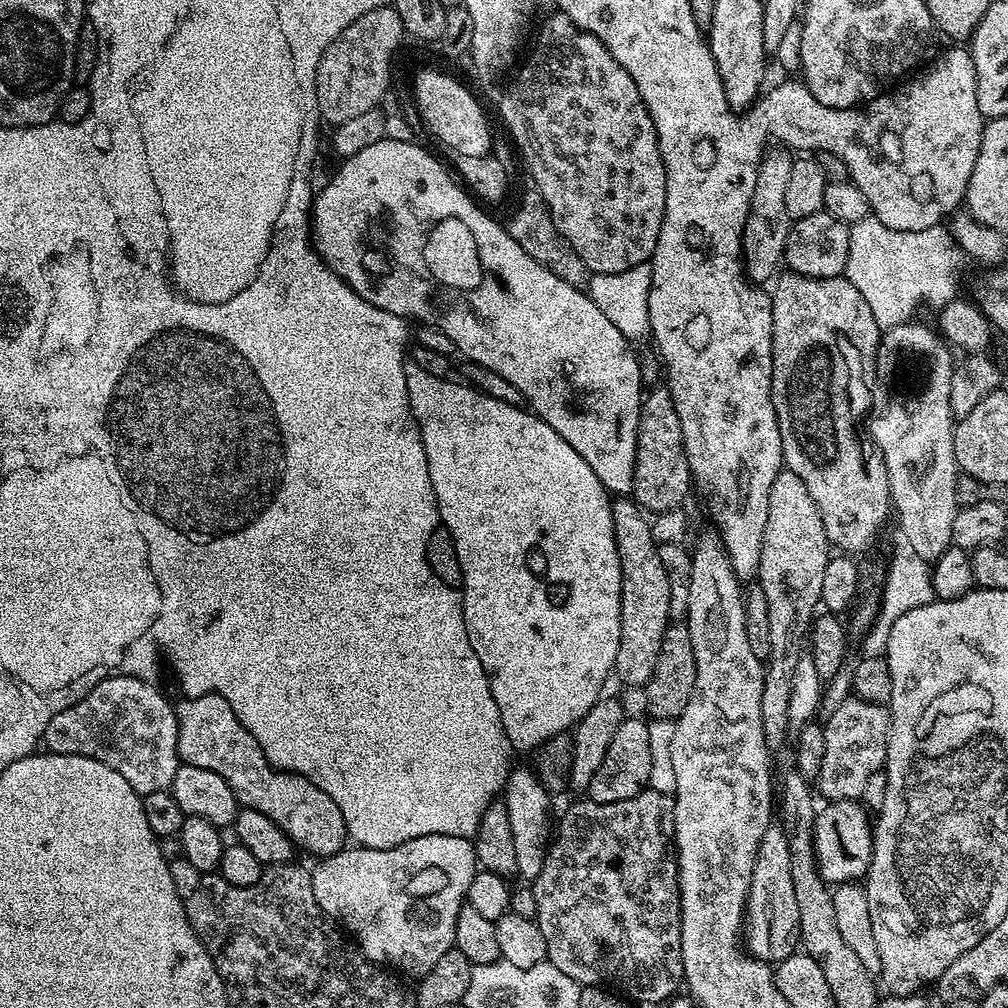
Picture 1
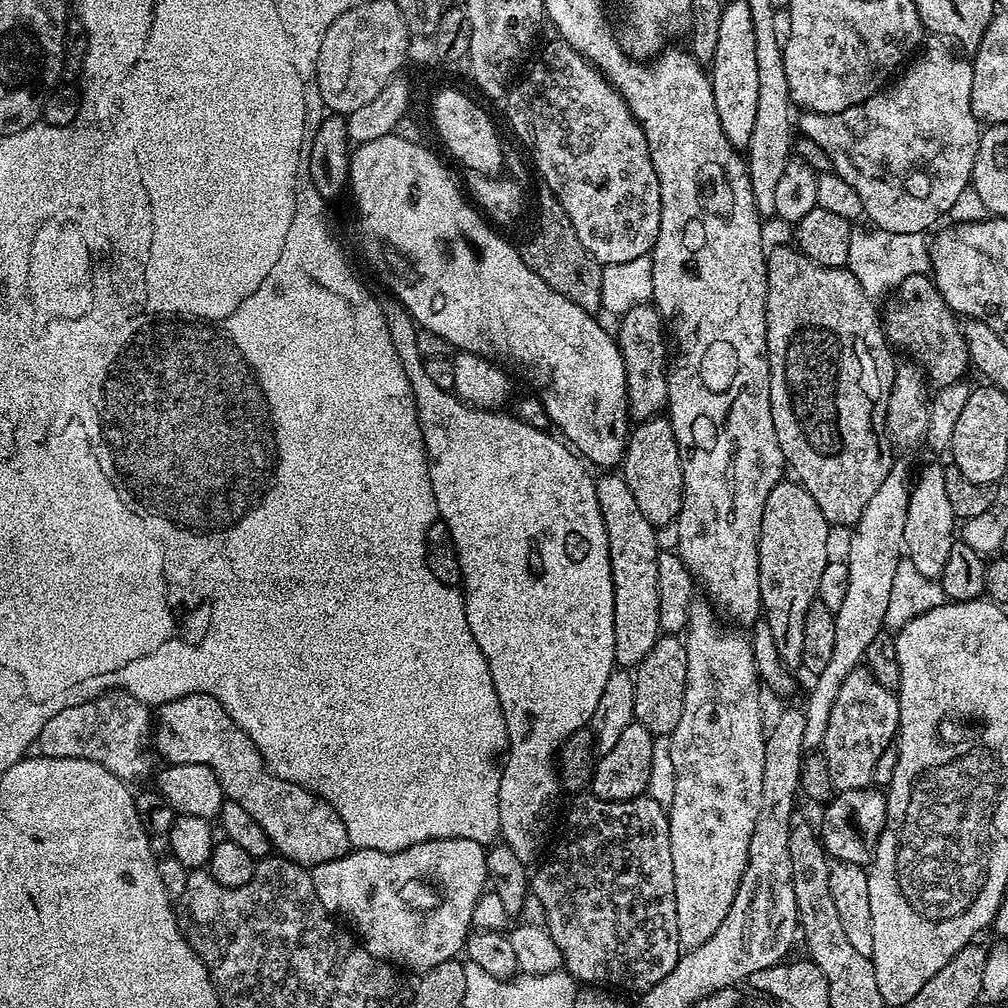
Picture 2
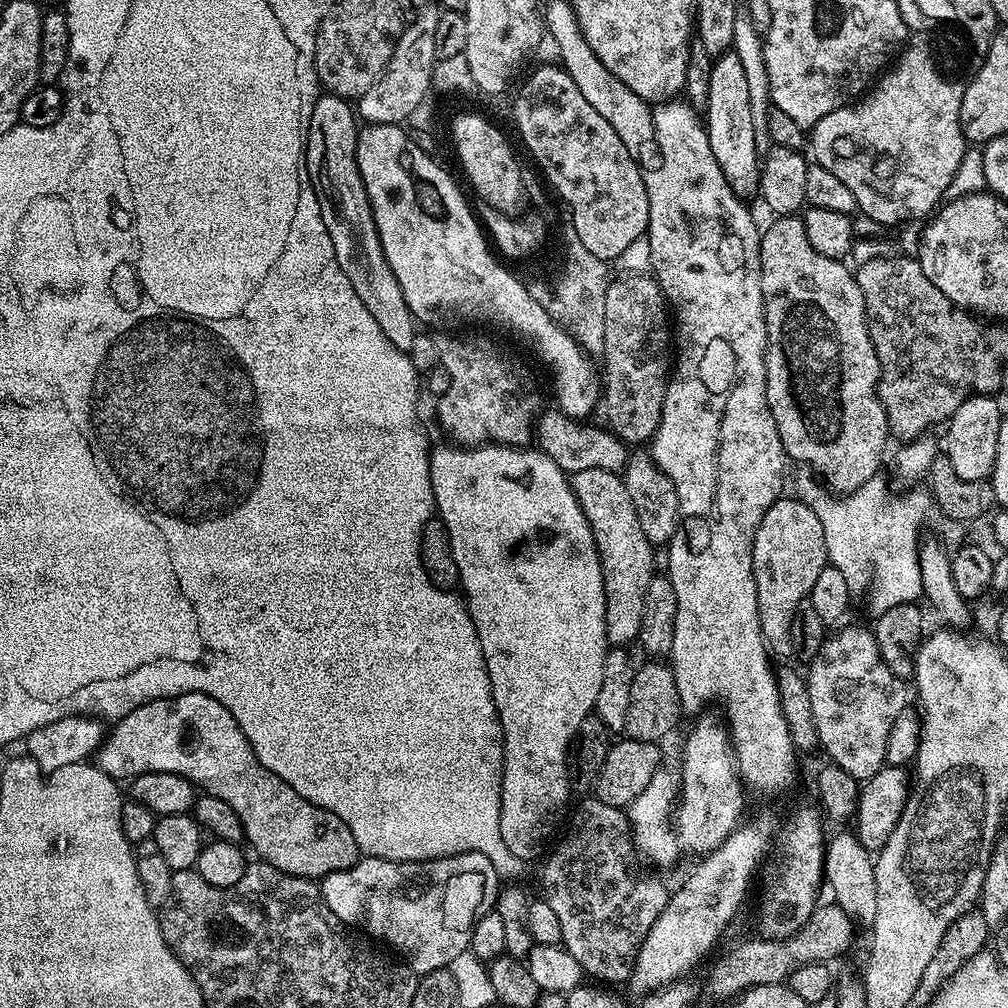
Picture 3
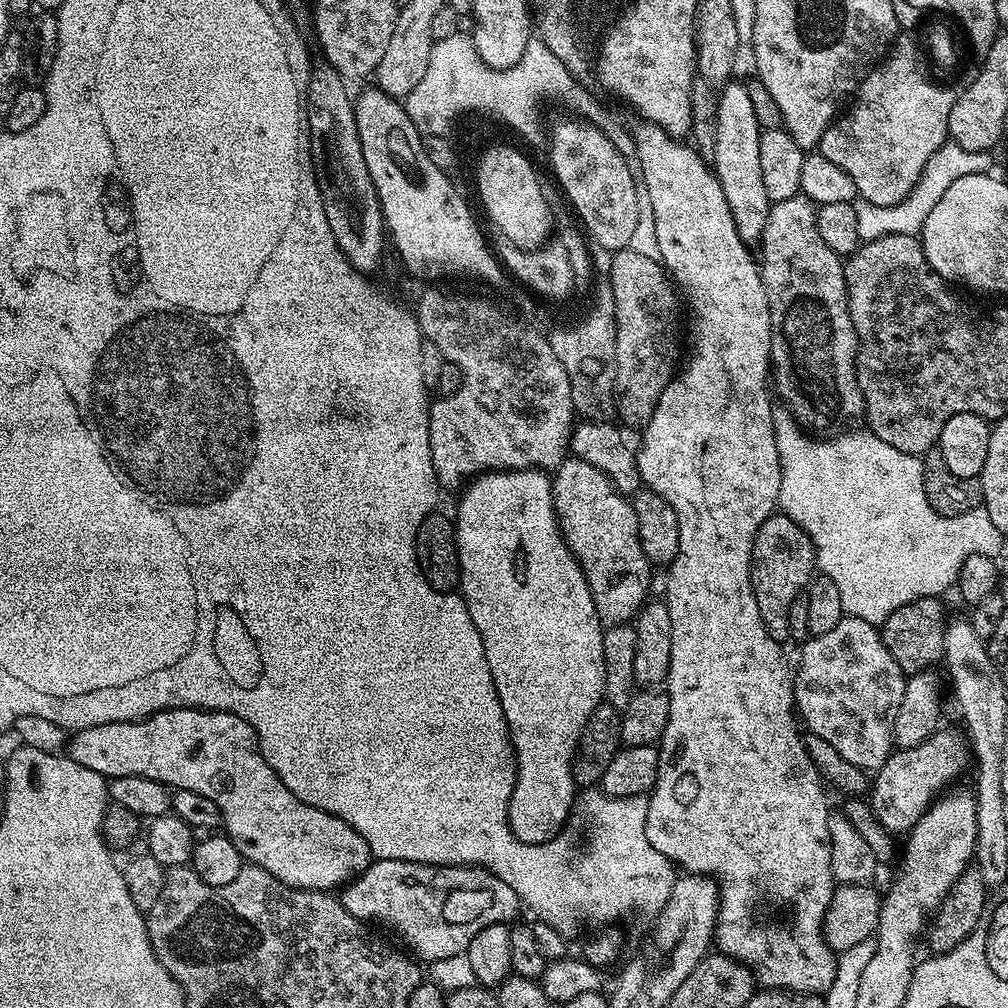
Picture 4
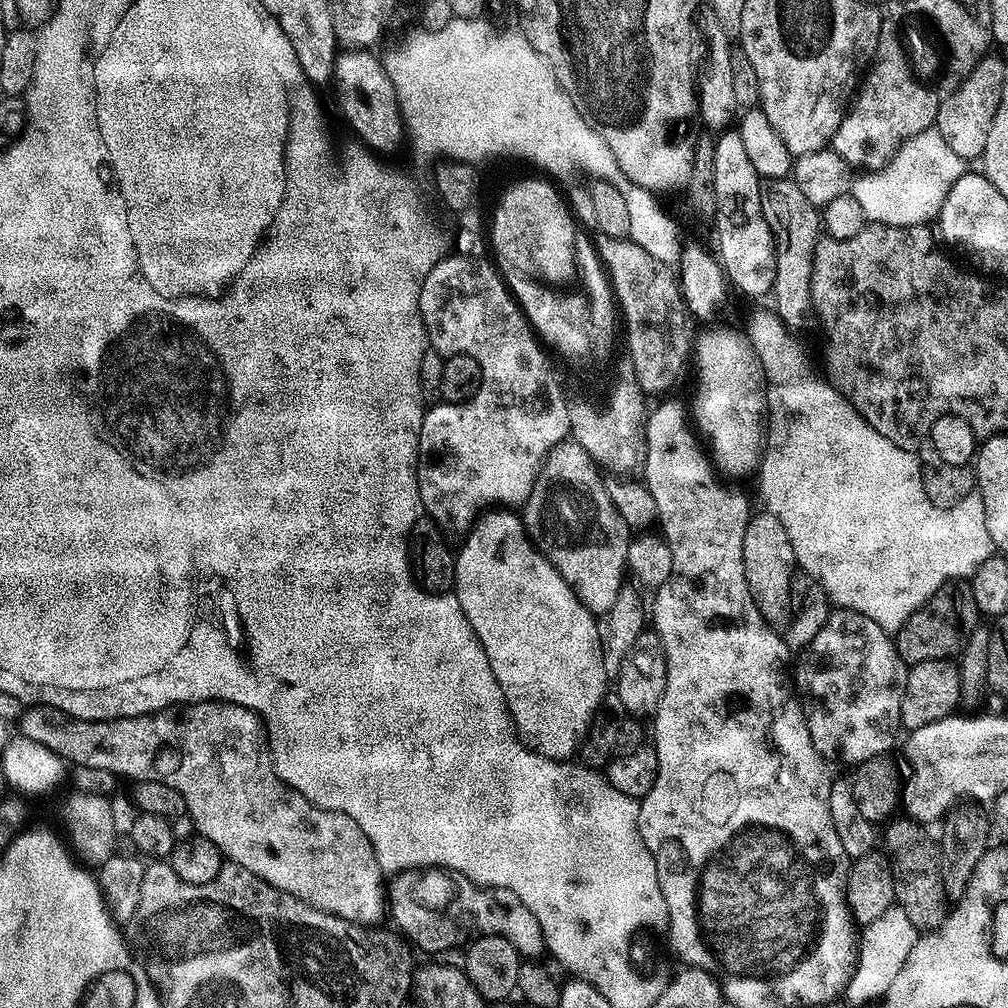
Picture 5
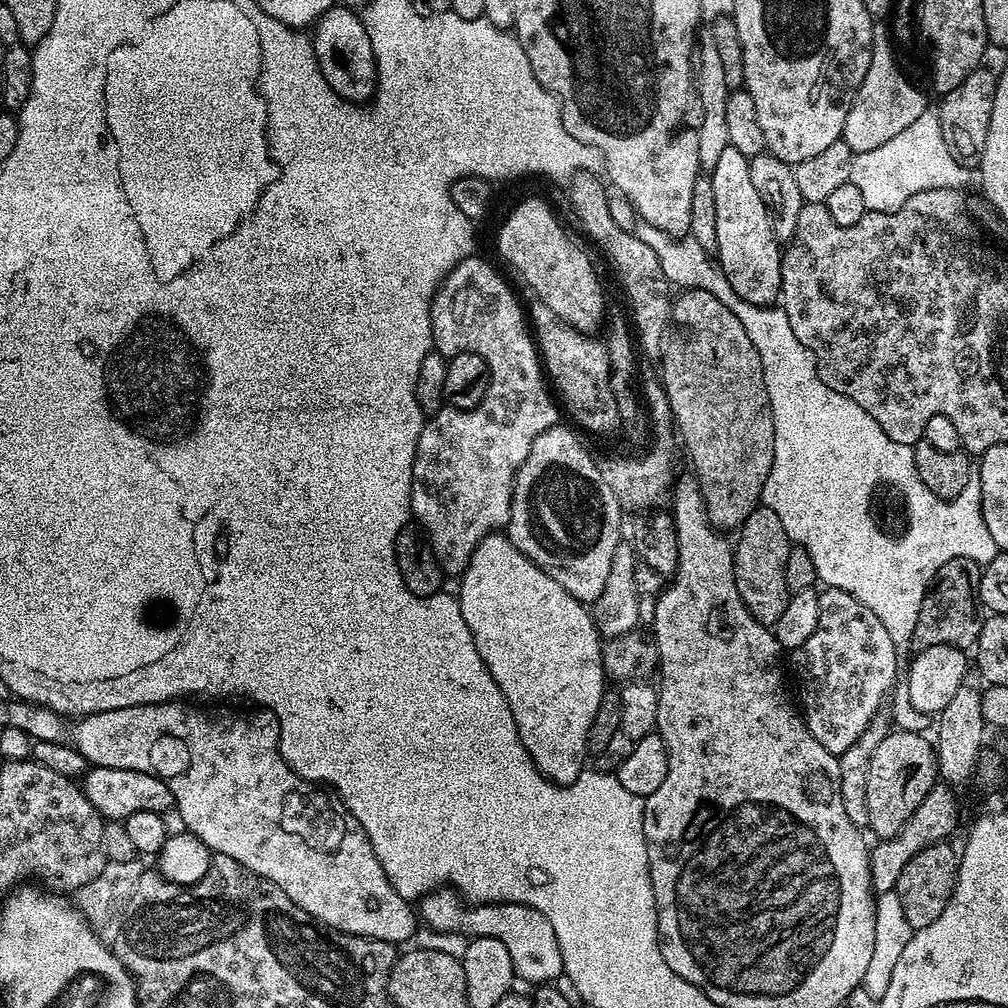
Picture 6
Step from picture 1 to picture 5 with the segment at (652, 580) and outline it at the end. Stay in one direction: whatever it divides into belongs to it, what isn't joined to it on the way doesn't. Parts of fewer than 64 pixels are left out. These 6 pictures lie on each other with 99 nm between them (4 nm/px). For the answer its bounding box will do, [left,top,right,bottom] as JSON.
[548,442,630,614]

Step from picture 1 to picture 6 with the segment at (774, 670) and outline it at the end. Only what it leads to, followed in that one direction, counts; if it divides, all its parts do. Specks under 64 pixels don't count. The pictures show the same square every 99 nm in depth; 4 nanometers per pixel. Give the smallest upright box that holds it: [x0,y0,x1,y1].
[734,506,790,626]

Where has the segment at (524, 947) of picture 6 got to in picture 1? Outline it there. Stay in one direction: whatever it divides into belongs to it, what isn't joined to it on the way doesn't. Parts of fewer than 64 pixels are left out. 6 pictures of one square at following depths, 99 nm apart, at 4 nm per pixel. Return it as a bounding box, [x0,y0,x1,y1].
[311,834,478,978]

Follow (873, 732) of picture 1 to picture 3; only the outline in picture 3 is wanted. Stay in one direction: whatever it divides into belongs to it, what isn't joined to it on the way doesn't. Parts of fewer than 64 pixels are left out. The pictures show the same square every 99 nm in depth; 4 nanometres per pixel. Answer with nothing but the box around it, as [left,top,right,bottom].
[807,628,910,782]

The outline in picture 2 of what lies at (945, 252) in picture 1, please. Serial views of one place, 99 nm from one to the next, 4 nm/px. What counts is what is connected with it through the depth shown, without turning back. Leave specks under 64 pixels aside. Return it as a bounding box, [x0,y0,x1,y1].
[847,227,931,296]

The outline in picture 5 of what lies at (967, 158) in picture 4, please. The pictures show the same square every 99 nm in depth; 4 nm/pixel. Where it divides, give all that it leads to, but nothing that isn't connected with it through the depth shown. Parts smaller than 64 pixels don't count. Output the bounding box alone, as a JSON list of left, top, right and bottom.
[850,128,967,227]

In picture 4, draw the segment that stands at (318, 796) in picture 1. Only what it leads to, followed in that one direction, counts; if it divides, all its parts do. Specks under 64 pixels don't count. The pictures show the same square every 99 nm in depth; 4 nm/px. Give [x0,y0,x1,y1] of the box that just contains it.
[66,708,374,892]

